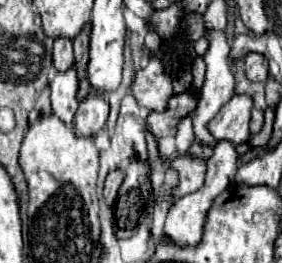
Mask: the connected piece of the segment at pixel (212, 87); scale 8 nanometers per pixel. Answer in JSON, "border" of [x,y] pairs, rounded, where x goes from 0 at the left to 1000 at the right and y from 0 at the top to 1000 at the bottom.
{"border":[[[734,110],[727,125],[741,179],[720,209],[734,247],[727,316],[713,331],[713,376],[684,437],[691,521],[720,544],[748,544],[755,521],[734,498],[734,468],[770,437],[770,422],[833,361],[833,293],[812,255],[812,163],[791,118]]]}

